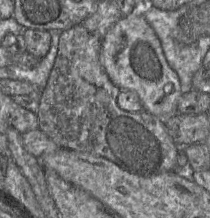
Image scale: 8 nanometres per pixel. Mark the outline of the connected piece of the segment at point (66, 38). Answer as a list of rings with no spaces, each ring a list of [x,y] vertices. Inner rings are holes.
[[[79,24],[62,31],[58,53],[45,87],[37,112],[39,129],[60,148],[104,157],[123,169],[141,176],[176,171],[179,150],[164,123],[142,110],[130,112],[117,104],[120,89],[115,86],[100,63],[101,40]]]

